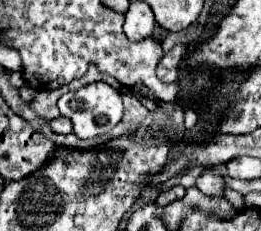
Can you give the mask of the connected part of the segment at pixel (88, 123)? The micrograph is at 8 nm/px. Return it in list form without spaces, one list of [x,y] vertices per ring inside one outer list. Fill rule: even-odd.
[[[89,83],[77,91],[67,91],[59,97],[57,107],[61,115],[69,117],[73,121],[73,133],[79,139],[95,139],[95,137],[107,137],[111,129],[121,121],[123,117],[123,101],[117,89],[113,89],[107,83]]]

